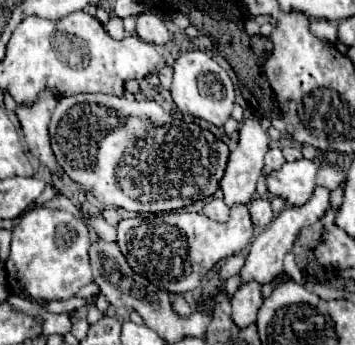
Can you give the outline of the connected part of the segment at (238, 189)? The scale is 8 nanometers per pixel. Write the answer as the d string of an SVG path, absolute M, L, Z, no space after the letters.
M257 118L245 120L239 132L243 134L239 136L237 148L229 156L227 172L221 180L223 200L227 206L251 202L263 170L263 158L269 150L269 136Z

